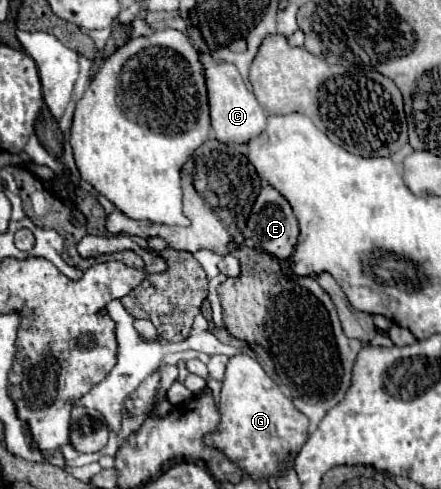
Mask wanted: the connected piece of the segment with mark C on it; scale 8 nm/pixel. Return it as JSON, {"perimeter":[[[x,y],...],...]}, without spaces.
{"perimeter":[[[202,55],[202,65],[204,65],[204,73],[206,73],[210,117],[212,117],[212,127],[214,127],[216,139],[220,143],[246,145],[248,141],[252,141],[256,135],[260,135],[264,131],[268,113],[264,111],[264,107],[260,107],[254,93],[248,91],[238,69],[232,63],[218,63],[210,55]]]}

